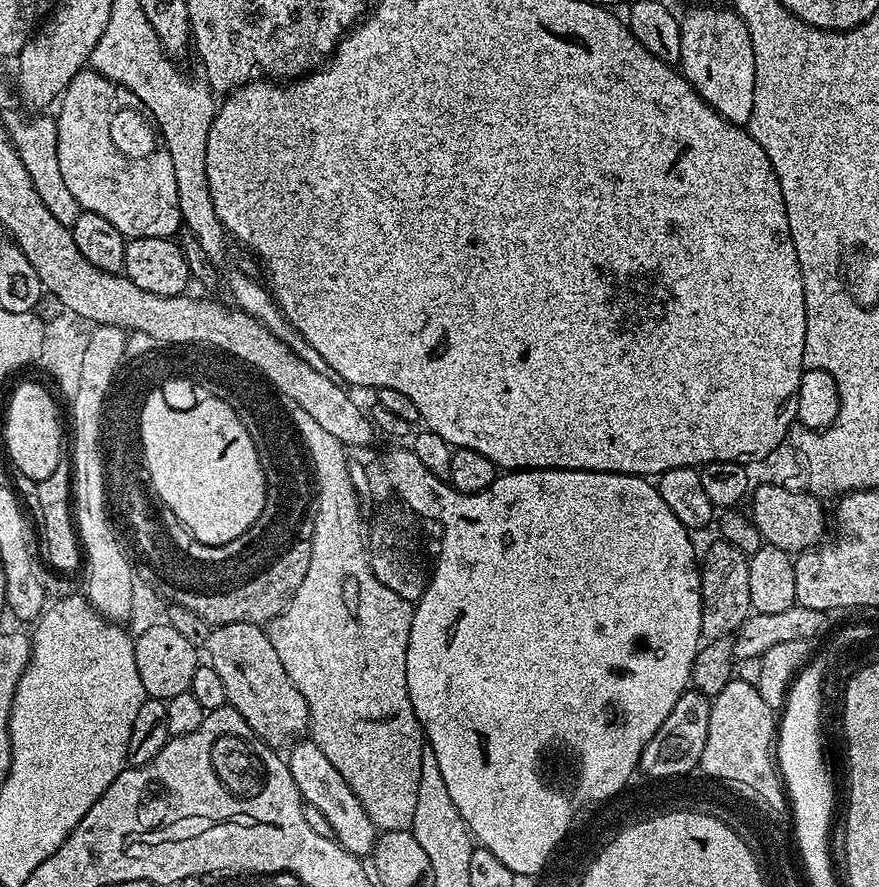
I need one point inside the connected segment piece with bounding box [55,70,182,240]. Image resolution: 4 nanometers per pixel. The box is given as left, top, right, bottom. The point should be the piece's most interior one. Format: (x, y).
(103, 181)

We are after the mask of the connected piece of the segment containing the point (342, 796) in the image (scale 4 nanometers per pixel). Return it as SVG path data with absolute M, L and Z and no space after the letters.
M310 738L297 739L288 749L286 763L290 778L294 778L294 786L298 786L301 800L316 807L326 817L336 843L341 844L350 854L367 857L376 845L378 829L374 822L370 822L370 814L366 814L362 802L358 802L358 794L354 794L354 790L346 786L346 778L338 774L338 769L330 763L330 758L326 758L326 754L322 754L322 750L318 750L318 746Z

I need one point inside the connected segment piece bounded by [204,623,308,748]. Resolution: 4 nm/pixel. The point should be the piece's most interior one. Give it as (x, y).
(257, 686)

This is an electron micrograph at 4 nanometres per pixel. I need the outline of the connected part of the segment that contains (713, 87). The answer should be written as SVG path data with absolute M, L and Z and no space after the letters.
M731 7L693 8L680 16L682 34L682 54L679 71L692 83L695 92L708 103L715 112L722 114L731 124L747 125L754 110L754 46L750 42L750 30L746 22Z

